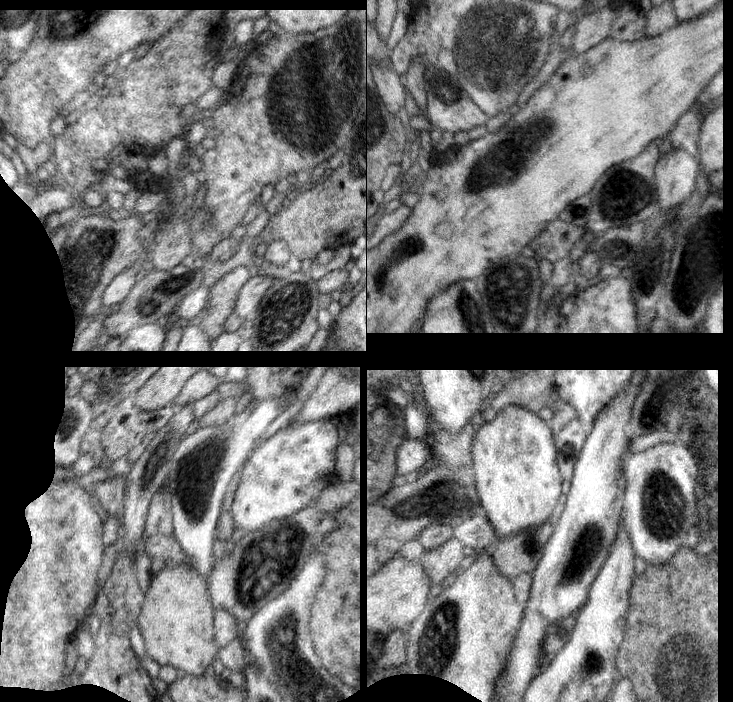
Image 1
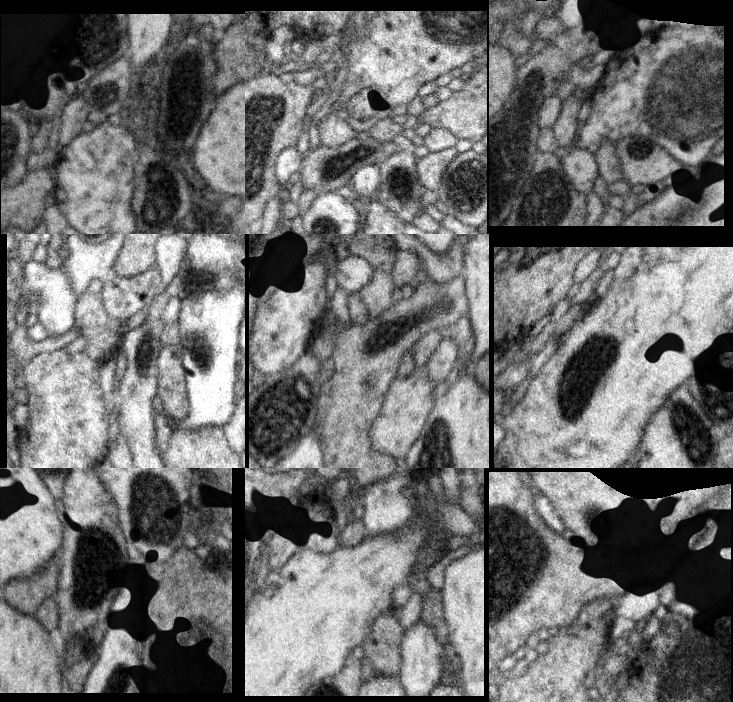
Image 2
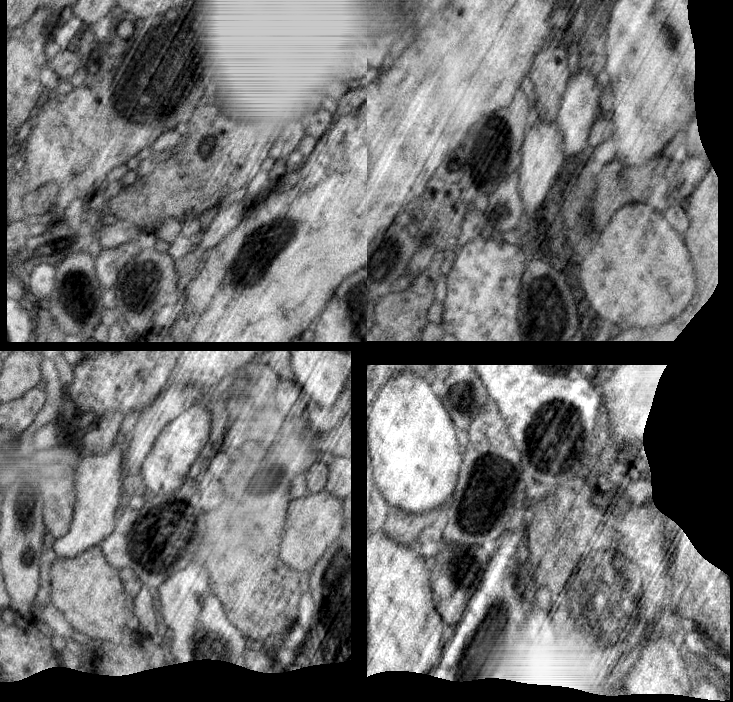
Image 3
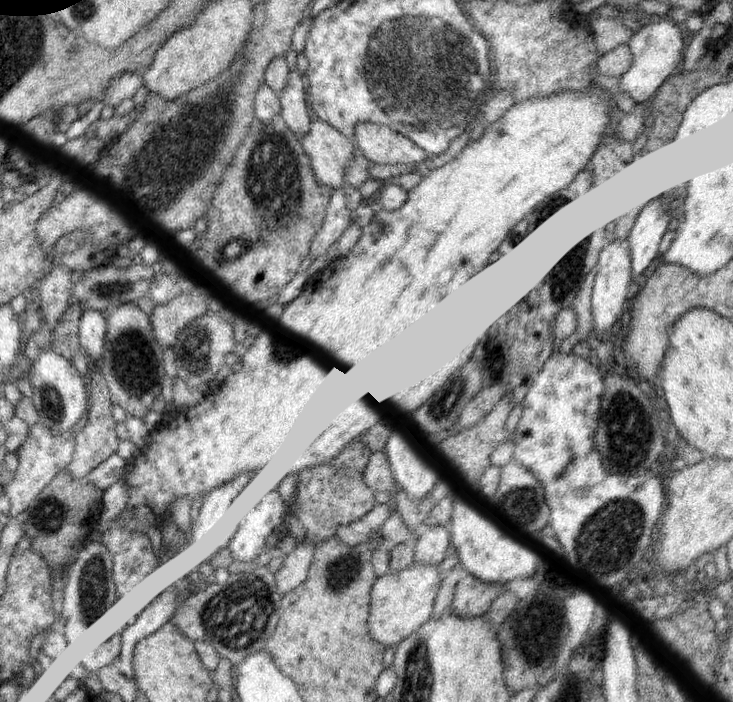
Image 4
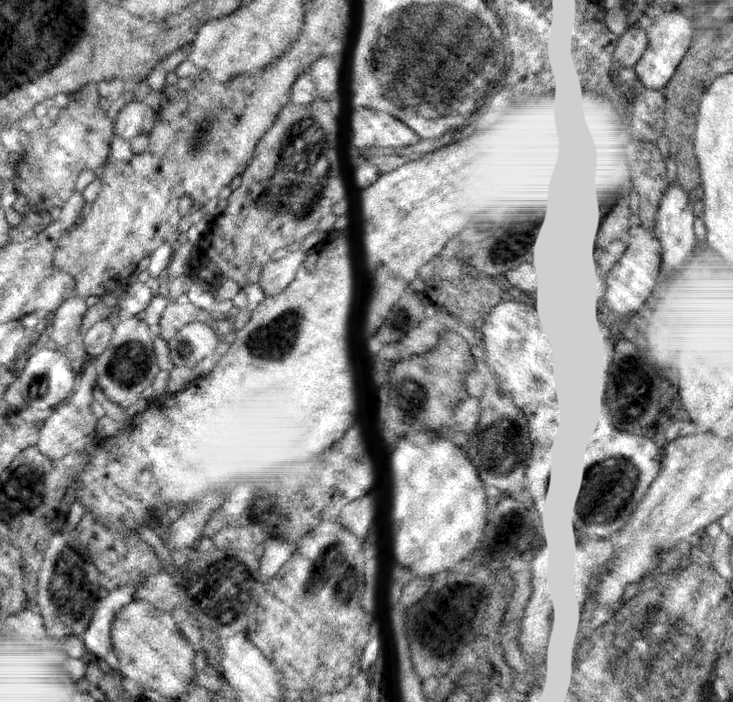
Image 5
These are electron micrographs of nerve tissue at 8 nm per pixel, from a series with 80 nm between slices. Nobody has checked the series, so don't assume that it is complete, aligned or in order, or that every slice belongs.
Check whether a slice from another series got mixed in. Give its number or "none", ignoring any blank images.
none

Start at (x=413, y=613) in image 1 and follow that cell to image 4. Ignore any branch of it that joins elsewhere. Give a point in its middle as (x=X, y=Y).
(x=402, y=602)

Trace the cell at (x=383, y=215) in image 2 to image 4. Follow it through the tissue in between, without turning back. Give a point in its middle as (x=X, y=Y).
(x=94, y=445)

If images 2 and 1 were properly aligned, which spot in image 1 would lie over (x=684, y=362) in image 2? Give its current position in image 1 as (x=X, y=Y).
(x=474, y=267)

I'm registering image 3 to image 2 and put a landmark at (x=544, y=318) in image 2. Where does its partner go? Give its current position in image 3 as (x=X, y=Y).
(x=231, y=196)

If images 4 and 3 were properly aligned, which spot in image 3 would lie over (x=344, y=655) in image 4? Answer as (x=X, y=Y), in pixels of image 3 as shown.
(x=263, y=575)

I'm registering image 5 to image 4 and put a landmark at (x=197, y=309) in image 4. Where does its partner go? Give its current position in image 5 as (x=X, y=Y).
(x=189, y=314)

